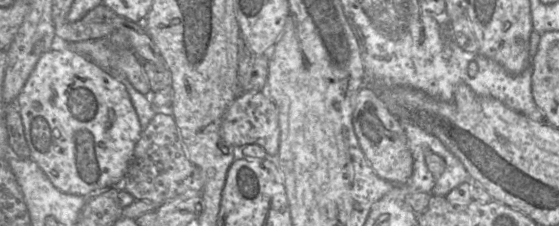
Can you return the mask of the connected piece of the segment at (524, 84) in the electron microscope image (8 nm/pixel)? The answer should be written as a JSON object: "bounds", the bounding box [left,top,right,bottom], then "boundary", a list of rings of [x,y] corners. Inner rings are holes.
{"bounds":[468,30,540,114],"boundary":[[[534,30],[531,32],[528,66],[523,72],[517,75],[510,74],[496,61],[477,54],[468,67],[468,74],[470,77],[474,77],[470,79],[469,87],[472,88],[476,95],[495,98],[510,109],[522,114],[529,114],[534,109],[539,109],[533,100],[531,78],[533,73],[533,60],[538,50],[540,35]]]}

